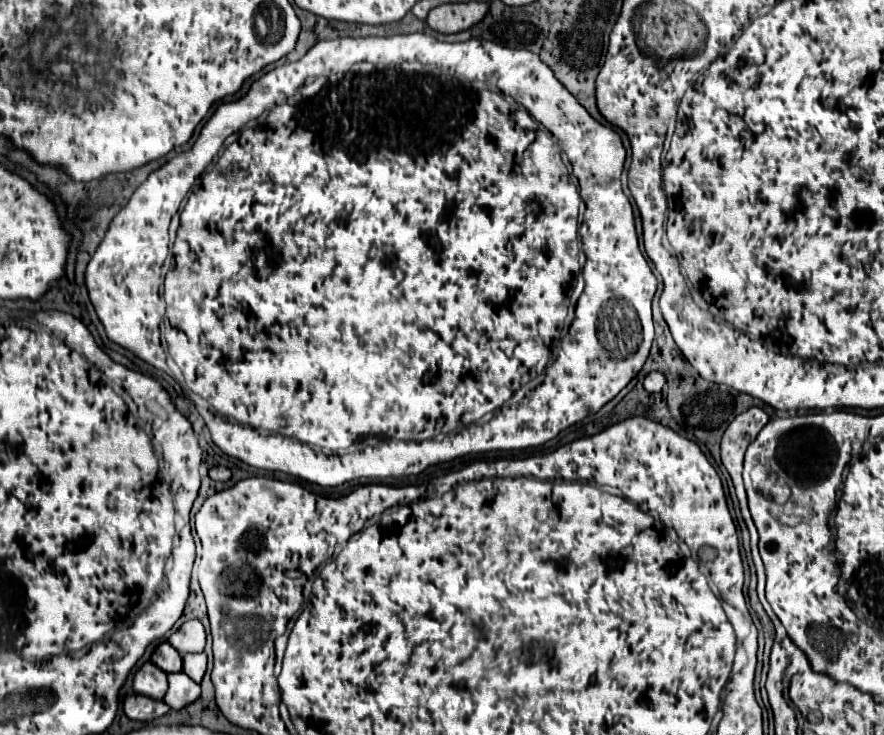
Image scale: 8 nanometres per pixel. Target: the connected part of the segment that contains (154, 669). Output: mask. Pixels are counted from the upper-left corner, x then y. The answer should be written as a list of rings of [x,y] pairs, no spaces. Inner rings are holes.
[[[146,662],[134,676],[134,692],[142,696],[150,696],[154,700],[162,700],[168,690],[168,680],[158,666],[152,662]]]

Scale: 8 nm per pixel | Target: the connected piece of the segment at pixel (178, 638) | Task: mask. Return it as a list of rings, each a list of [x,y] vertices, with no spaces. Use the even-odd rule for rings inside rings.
[[[188,620],[188,622],[184,622],[184,624],[168,638],[168,642],[180,652],[180,656],[204,652],[204,646],[206,646],[204,626],[200,624],[200,620]]]

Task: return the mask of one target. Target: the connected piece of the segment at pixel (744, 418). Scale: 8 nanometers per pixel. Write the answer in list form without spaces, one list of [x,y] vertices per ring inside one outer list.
[[[752,406],[750,410],[742,412],[738,418],[734,418],[730,422],[730,426],[726,428],[726,432],[722,436],[722,442],[720,442],[722,464],[728,470],[730,478],[732,478],[732,484],[734,484],[738,500],[740,500],[742,516],[744,516],[744,520],[750,528],[754,528],[754,522],[752,522],[750,512],[748,512],[746,490],[744,490],[742,477],[744,452],[756,440],[758,432],[768,424],[768,420],[770,420],[770,416],[762,408]]]

